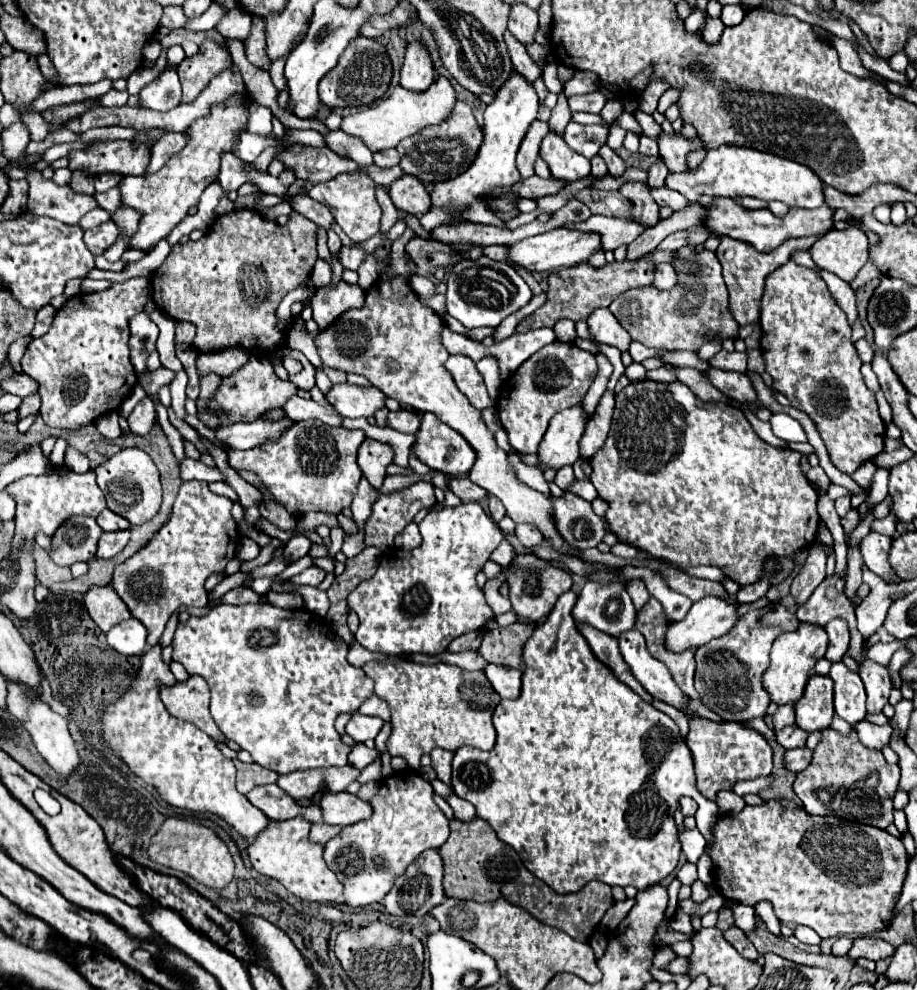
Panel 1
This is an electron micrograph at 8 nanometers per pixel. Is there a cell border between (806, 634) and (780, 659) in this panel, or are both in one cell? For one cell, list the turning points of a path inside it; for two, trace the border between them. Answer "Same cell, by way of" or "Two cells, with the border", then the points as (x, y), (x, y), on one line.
Same cell, by way of (793, 649)

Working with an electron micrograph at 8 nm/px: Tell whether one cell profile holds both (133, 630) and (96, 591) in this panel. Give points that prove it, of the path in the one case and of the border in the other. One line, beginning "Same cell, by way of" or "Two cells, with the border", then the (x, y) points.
Two cells, with the border (106, 634), (115, 625), (117, 625), (117, 623), (121, 623), (121, 621), (126, 621), (127, 619), (130, 619), (132, 616)

